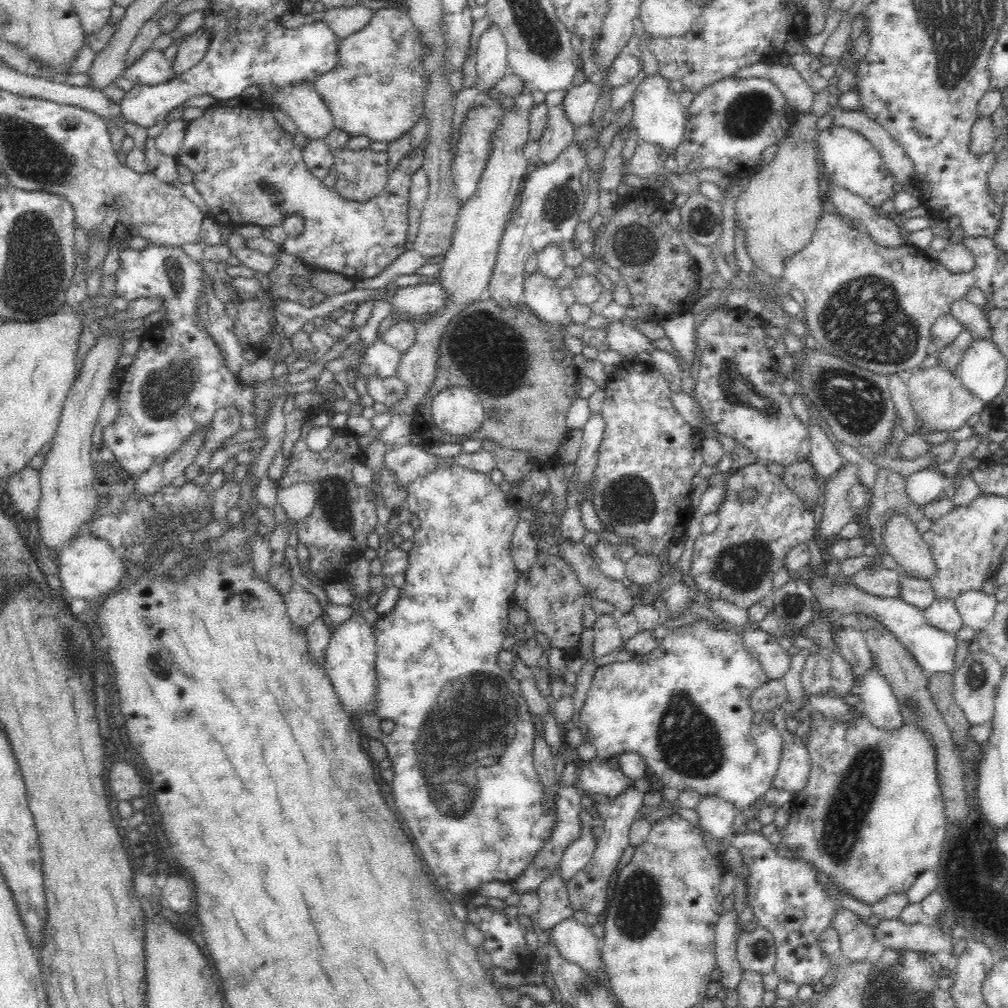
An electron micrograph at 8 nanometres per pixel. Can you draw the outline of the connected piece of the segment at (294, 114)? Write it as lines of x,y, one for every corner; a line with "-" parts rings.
314,83
286,87
286,90
278,94
261,94
260,99
279,104
292,118
296,130
307,139
326,140
335,127
332,113
316,92

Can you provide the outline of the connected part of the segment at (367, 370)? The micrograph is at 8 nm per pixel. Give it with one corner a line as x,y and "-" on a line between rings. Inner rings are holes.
376,340
364,352
364,358
360,364
360,375
363,377
371,375
380,378
394,377
400,360
399,350
384,343
383,340

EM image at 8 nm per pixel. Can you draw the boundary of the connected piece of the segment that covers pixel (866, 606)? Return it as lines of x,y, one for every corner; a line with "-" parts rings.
822,569
809,577
809,586
814,593
820,615
836,610
836,612
842,612
844,615
859,612
871,616
872,619
879,620
914,657
916,665
922,669
924,677
930,678
934,672
952,673
956,670
956,645
959,642
956,638
957,635
932,626
926,620
922,609
908,604
901,597
884,598
868,594
857,587
855,588
851,580
842,584
842,586
832,584
832,578
823,576
821,571

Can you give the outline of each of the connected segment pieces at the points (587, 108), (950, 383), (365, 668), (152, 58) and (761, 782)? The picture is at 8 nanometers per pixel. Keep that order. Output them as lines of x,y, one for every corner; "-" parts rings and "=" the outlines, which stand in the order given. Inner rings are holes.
585,81
578,86
570,87
562,100
561,108
566,113
574,130
590,122
598,96
598,87
=
928,368
928,370
914,369
910,376
903,376
908,383
909,399
912,408
919,419
932,432
954,431
966,425
966,420
974,414
981,412
986,404
972,392
966,390
956,375
951,374
946,368
=
352,612
351,616
338,626
330,625
330,638
326,646
323,665
326,675
339,696
343,709
354,716
372,708
374,692
376,692
376,639
372,633
372,625
364,619
361,612
=
148,48
130,66
126,64
121,76
130,80
133,85
161,84
172,78
172,65
162,51
=
700,618
693,624
680,628
673,628
667,631
662,644
645,655
634,655
634,659
628,662
614,661
602,665
595,670
587,696
579,714
579,720
587,726
590,739
596,746
596,754
600,758
608,760
617,756
620,752
638,752
647,762
647,765
654,772
654,775
665,787
675,788
678,791
692,790
698,792
702,797
713,795
727,802
730,802
739,813
742,808
748,808
757,799
772,789
772,780
776,775
776,768
780,764
780,752
782,752
783,738
772,723
762,721
760,724
752,722
754,711
748,705
748,696
754,692
754,688
766,684
770,678
763,671
760,661
756,660
745,648
740,633
730,632
726,629
716,629
713,623
708,623

